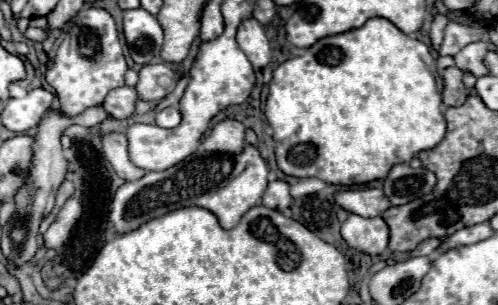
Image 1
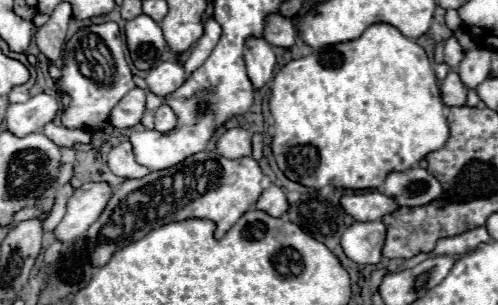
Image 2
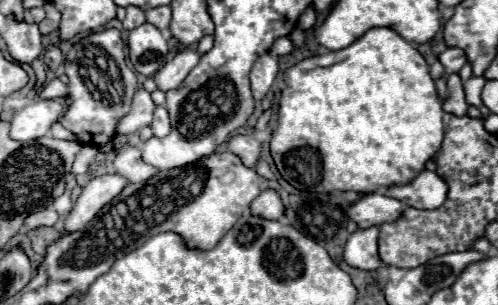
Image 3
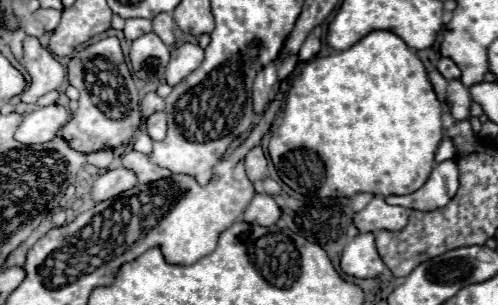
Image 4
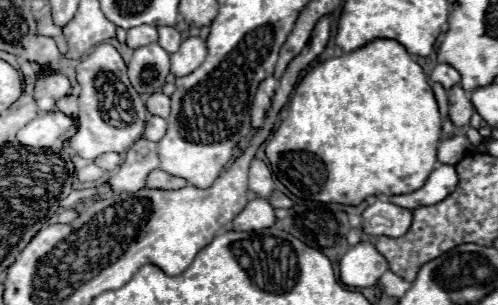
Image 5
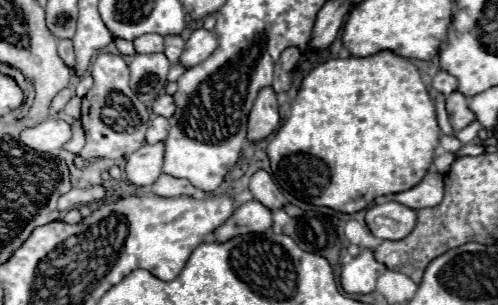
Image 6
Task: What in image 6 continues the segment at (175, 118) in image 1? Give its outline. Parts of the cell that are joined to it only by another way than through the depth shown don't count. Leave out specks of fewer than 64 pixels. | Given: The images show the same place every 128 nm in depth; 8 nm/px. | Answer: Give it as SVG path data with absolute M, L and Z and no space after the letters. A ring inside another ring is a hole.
M156 116L148 128L148 134L146 134L146 142L148 144L156 144L156 142L162 142L166 140L168 136L168 120L162 118L162 116Z

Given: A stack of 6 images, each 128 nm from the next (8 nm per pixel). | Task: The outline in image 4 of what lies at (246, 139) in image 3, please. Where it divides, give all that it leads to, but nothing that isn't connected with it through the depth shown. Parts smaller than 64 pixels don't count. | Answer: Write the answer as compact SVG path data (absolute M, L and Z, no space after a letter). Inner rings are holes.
M260 146L252 148L244 160L246 164L246 174L252 182L262 182L264 178L268 178L268 168L266 168L266 158Z

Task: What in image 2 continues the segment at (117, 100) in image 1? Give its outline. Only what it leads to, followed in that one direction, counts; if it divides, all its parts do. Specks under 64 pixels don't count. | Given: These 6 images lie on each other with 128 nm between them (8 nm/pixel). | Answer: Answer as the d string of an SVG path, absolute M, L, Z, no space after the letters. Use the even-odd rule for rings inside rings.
M134 88L114 106L110 114L110 124L114 128L134 128L142 122L144 112L146 112L146 92Z

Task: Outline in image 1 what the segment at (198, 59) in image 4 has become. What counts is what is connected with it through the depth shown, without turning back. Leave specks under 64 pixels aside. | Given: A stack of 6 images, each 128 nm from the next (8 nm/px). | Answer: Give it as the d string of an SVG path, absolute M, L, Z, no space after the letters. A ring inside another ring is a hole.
M148 64L142 66L136 84L138 96L142 100L158 102L176 88L176 74L168 64Z

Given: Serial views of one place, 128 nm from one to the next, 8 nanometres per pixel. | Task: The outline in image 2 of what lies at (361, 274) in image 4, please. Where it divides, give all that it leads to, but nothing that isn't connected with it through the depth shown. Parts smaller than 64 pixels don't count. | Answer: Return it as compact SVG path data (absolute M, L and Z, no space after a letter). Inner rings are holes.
M382 220L354 222L342 234L344 254L356 264L378 264L382 260L382 246L386 238L386 226Z

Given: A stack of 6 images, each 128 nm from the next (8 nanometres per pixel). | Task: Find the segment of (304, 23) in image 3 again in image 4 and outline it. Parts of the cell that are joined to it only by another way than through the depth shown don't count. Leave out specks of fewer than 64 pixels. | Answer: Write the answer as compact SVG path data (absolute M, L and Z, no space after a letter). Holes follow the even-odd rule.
M314 28L298 52L298 64L312 60L320 52L320 46L322 46L320 38L322 38L322 28Z

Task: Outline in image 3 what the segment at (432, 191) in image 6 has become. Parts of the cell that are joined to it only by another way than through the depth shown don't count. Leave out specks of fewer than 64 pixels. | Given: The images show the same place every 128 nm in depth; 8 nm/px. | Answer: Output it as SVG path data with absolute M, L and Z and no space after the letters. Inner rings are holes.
M422 170L418 178L404 186L390 186L380 190L384 196L400 200L404 206L434 210L440 208L448 196L448 184L432 170Z

